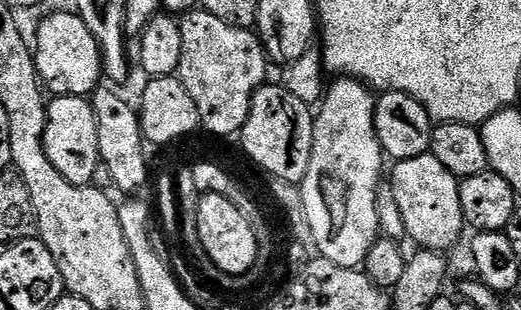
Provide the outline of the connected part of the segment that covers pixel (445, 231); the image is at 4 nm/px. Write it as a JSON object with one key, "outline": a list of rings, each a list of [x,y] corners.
{"outline":[[[430,154],[400,160],[394,167],[389,183],[401,222],[405,222],[407,236],[415,239],[423,250],[453,247],[459,235],[465,232],[456,176],[449,174],[449,170],[445,170],[445,166],[441,166],[441,162]]]}

